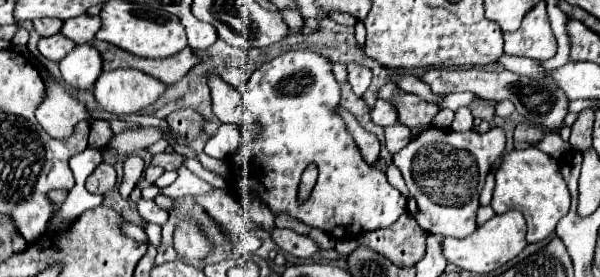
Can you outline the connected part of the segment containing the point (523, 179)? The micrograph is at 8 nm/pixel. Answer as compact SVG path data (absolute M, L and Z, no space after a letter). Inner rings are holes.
M536 146L524 150L512 150L502 156L500 166L496 168L496 186L492 196L492 210L500 215L507 209L515 208L524 214L528 224L528 242L542 242L554 230L562 216L570 208L570 192L560 172L560 162L544 154Z

